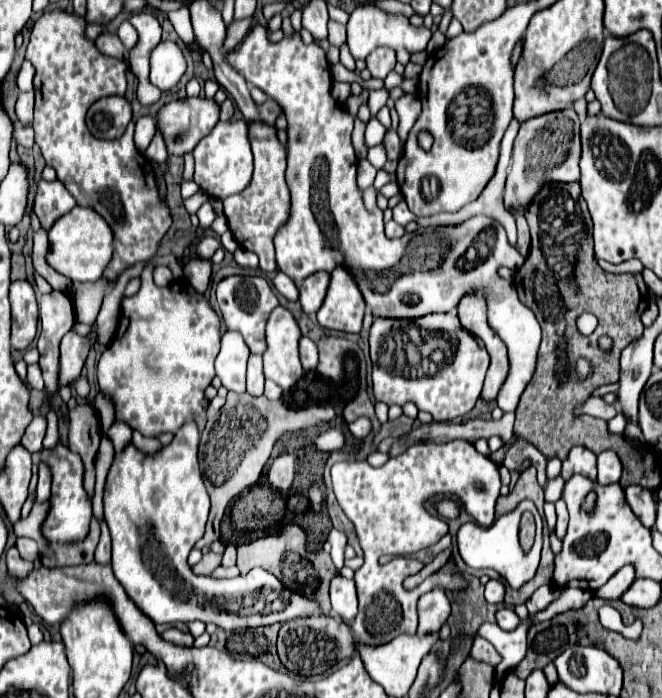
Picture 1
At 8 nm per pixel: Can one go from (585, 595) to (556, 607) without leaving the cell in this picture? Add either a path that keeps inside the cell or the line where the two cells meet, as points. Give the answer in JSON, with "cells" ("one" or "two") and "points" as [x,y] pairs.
{"cells":"one","points":[[582,599]]}

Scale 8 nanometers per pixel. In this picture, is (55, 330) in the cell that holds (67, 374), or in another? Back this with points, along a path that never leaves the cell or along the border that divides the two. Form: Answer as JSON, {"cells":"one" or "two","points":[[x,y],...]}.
{"cells":"two","points":[[59,390],[59,346],[61,340],[63,339],[63,336],[65,336],[67,332],[70,332],[73,329]]}

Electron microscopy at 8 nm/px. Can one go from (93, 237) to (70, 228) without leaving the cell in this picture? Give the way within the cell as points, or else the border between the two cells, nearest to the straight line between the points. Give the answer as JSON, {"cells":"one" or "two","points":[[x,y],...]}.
{"cells":"one","points":[[84,228]]}

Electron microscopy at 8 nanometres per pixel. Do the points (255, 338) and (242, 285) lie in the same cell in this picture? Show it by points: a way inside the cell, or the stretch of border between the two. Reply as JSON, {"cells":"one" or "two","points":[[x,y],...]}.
{"cells":"one","points":[[253,331],[255,318]]}

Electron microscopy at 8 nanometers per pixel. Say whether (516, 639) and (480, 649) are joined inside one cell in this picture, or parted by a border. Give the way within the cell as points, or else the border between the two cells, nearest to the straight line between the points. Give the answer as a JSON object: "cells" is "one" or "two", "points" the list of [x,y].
{"cells":"two","points":[[476,635],[486,638],[495,646],[495,650],[500,653],[502,661],[494,666]]}

